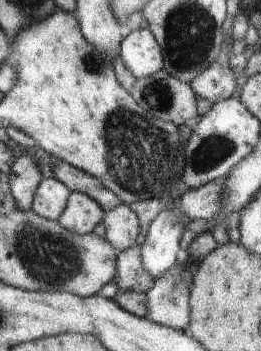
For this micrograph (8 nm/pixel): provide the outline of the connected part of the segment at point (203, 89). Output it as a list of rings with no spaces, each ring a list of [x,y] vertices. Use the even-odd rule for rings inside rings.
[[[227,38],[227,43],[222,45],[221,55],[215,60],[215,63],[210,65],[206,72],[199,73],[197,80],[188,83],[197,98],[203,97],[207,101],[219,103],[230,99],[231,95],[235,93],[237,83],[235,83],[230,66],[231,43],[231,39]]]

